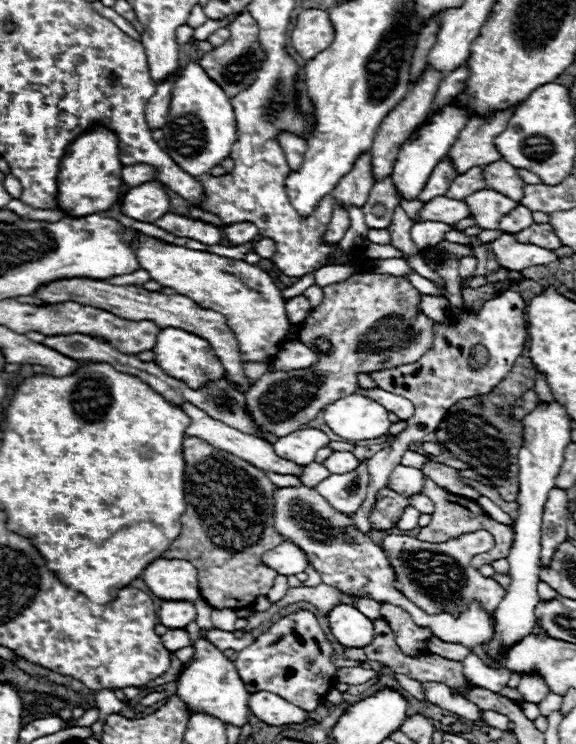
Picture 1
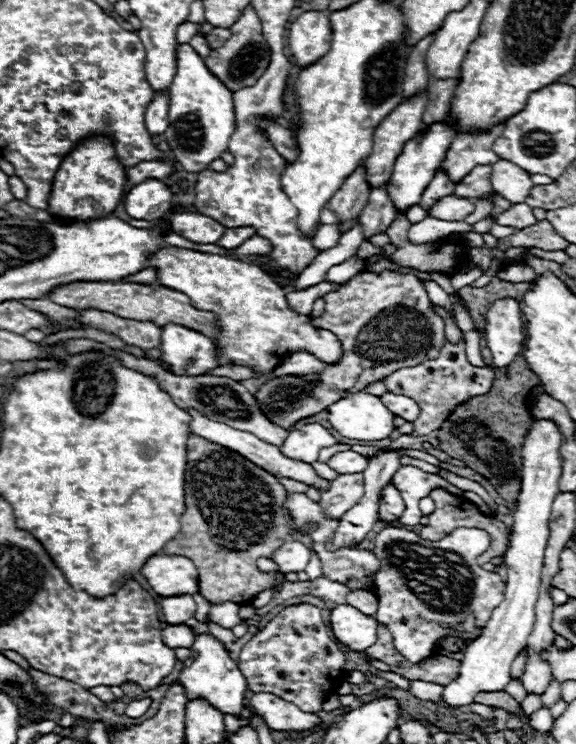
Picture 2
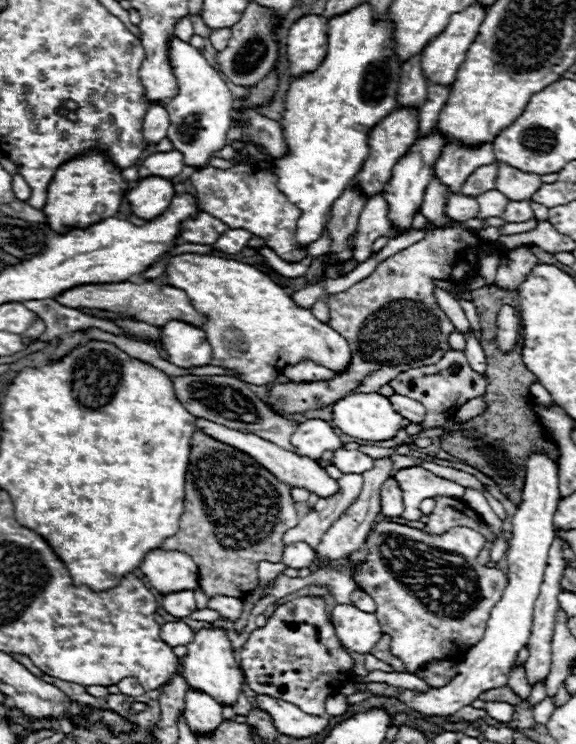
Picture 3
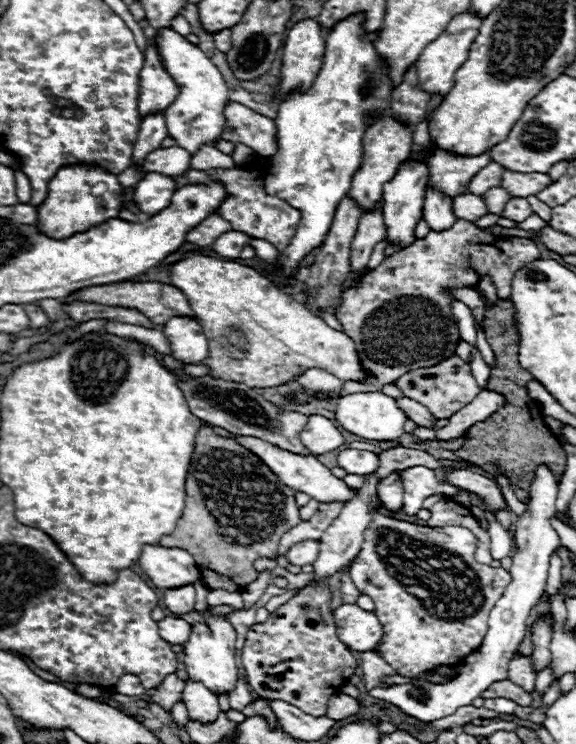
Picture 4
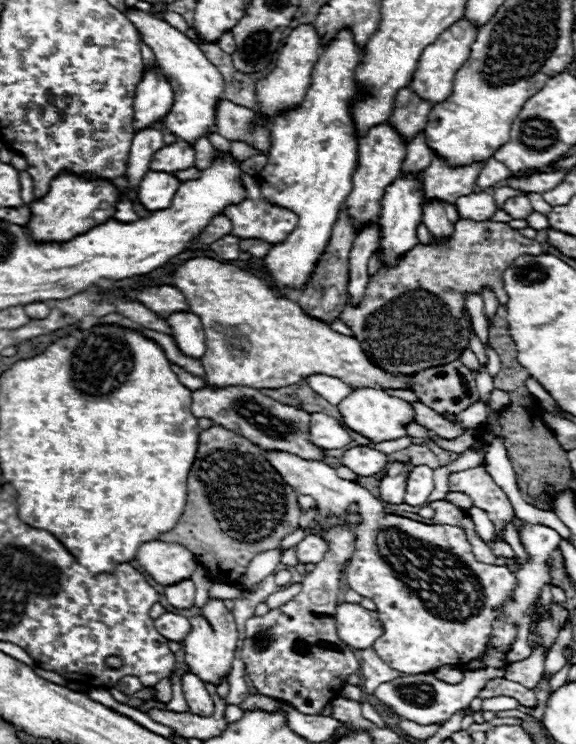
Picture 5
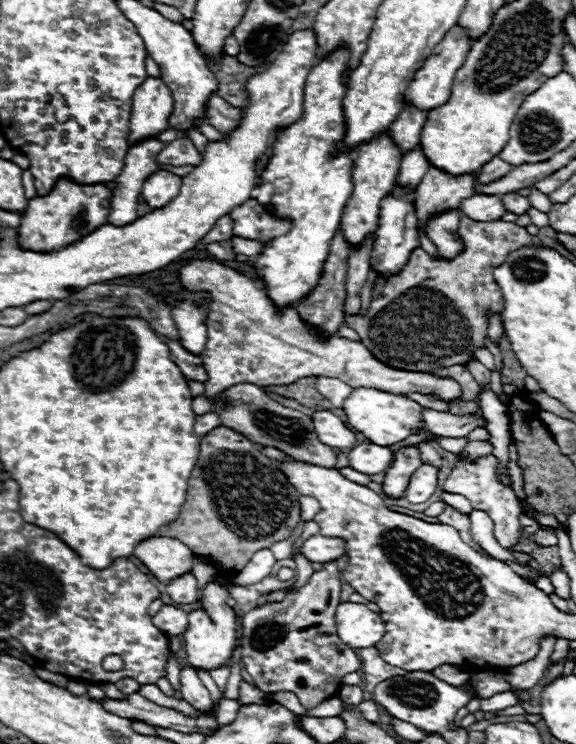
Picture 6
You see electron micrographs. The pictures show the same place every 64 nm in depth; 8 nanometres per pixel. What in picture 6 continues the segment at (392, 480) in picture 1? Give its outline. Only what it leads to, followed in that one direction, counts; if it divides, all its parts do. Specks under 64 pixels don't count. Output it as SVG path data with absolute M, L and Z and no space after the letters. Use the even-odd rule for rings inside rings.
M424 464L410 476L404 498L412 504L422 504L436 492L436 486L438 486L438 468Z

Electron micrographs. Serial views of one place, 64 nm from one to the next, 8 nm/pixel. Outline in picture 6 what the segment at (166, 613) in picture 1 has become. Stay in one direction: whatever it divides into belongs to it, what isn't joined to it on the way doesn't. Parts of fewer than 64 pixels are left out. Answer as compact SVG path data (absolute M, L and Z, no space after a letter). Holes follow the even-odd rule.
M190 572L180 578L174 578L166 586L166 592L174 600L174 604L192 604L192 602L196 602L196 596L198 596L196 578Z

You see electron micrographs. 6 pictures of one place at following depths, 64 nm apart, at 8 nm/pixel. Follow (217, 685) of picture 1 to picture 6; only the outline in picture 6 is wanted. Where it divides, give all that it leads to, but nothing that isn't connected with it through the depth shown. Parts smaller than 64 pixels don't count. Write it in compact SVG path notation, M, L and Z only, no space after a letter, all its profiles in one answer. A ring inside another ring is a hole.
M216 582L208 584L204 588L202 608L188 614L188 630L184 634L184 650L188 654L188 664L196 670L214 670L228 662L236 648L236 618L234 610L226 604L226 598L230 594Z

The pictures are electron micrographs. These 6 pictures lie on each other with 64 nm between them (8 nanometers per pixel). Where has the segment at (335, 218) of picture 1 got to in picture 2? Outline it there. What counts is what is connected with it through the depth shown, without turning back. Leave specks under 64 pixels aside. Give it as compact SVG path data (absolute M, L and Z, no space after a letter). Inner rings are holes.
M324 224L324 226L318 230L318 234L314 236L314 246L316 246L318 250L328 250L328 248L332 248L332 246L338 244L340 236L342 236L342 234L340 234L338 224Z

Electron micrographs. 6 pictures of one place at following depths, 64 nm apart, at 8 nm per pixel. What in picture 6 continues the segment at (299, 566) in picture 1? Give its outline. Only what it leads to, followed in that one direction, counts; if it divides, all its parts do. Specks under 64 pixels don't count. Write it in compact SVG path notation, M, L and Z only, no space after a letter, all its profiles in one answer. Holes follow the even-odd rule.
M316 534L316 536L310 536L302 544L300 552L310 562L328 562L328 560L334 560L334 558L344 556L346 554L346 548L344 548L344 542L340 538L328 538L328 536Z

